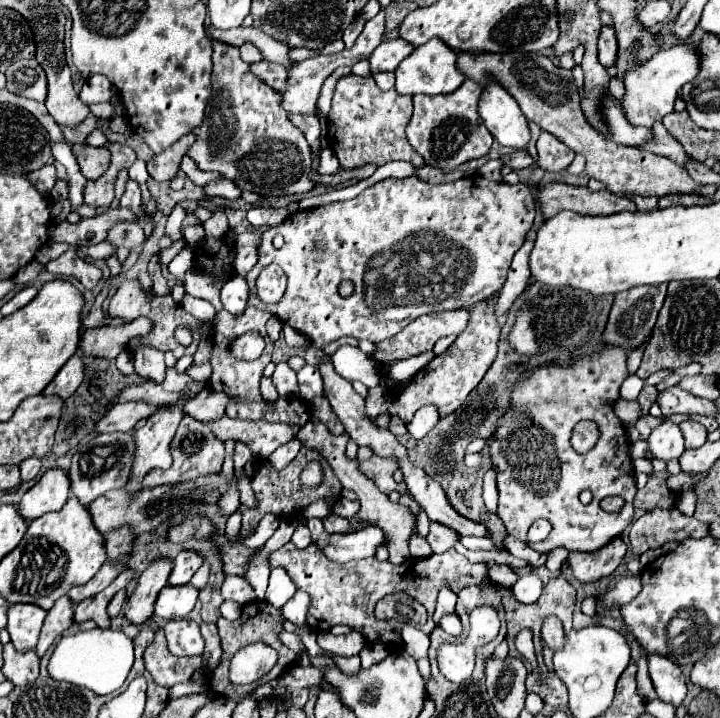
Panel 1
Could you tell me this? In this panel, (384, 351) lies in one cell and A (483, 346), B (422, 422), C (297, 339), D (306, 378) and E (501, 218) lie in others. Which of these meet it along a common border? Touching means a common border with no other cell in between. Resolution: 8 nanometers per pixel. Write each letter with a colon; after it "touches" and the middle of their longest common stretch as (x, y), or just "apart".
A: touches (466, 324)
B: apart
C: apart
D: apart
E: touches (418, 317)

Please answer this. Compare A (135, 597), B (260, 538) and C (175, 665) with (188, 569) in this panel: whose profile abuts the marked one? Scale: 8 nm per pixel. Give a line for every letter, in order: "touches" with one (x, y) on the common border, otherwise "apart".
A: touches (171, 571)
B: apart
C: apart

